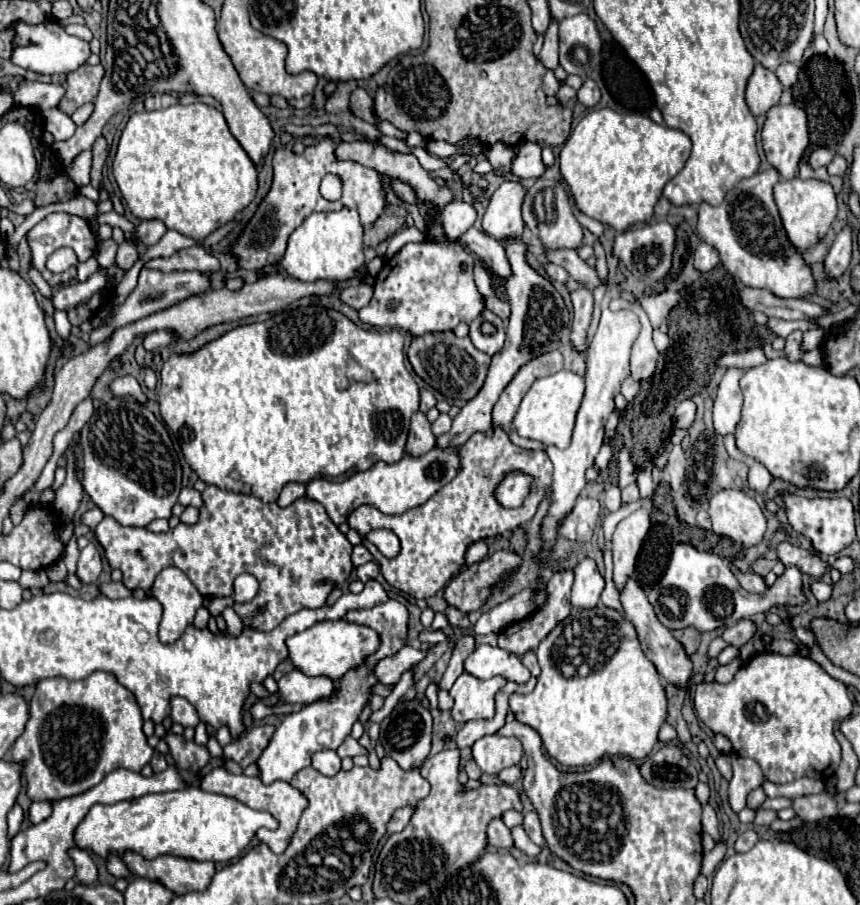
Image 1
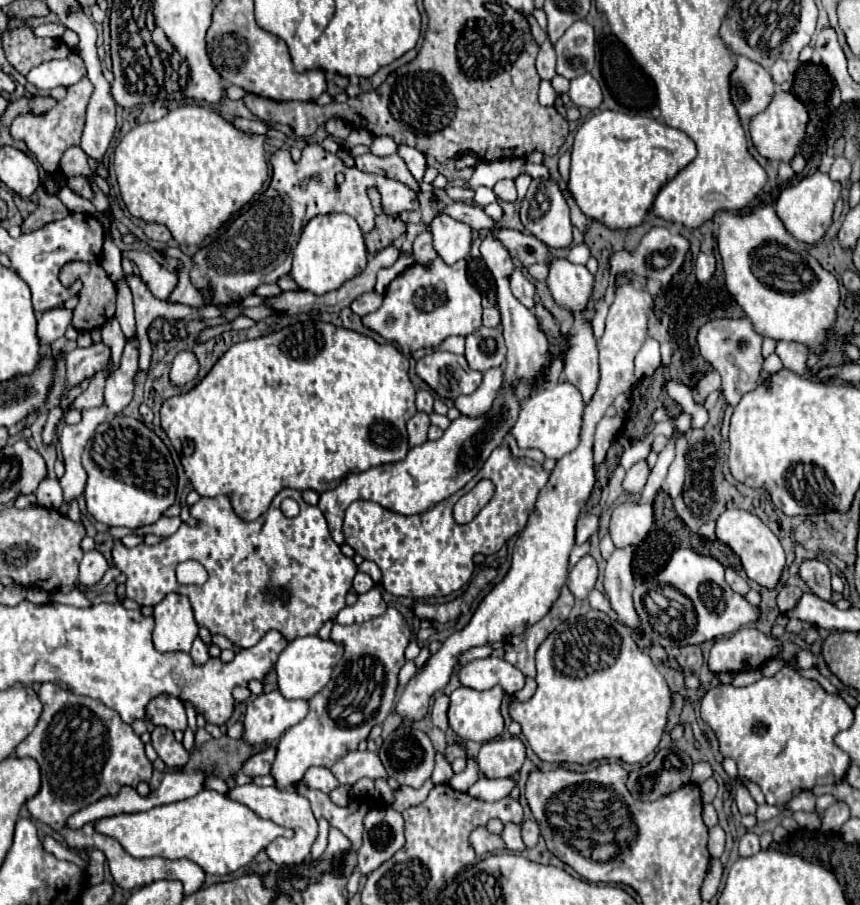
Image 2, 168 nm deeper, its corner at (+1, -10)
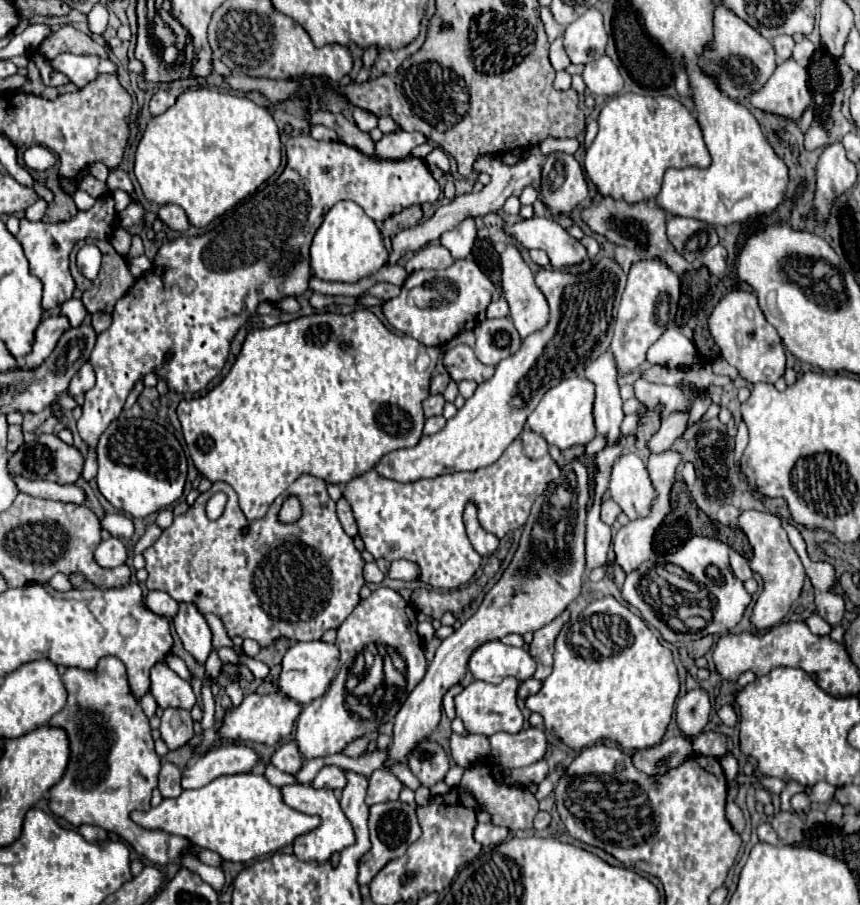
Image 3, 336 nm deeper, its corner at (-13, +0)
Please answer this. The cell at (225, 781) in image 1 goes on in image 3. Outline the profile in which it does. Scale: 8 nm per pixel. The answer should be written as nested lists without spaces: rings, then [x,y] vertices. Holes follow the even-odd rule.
[[[288,784],[288,786],[282,786],[280,792],[282,792],[282,800],[290,808],[294,808],[294,810],[298,810],[302,814],[316,814],[316,816],[322,818],[322,824],[316,830],[312,830],[308,834],[302,834],[302,836],[298,836],[294,840],[294,844],[292,844],[294,856],[298,856],[300,860],[326,862],[332,856],[332,852],[342,852],[346,846],[354,844],[356,838],[354,838],[352,826],[350,826],[348,818],[344,816],[344,812],[340,810],[338,798],[334,796],[332,790],[326,790],[326,788],[318,790],[314,786],[304,786],[304,784]]]

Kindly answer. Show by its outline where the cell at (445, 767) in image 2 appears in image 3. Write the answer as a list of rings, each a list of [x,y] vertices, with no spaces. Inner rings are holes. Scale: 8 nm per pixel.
[[[454,764],[454,766],[448,770],[448,774],[446,774],[444,782],[446,782],[448,786],[458,786],[458,784],[460,784],[460,780],[462,780],[462,774],[464,774],[464,768],[462,768],[462,766],[458,766],[458,764]]]

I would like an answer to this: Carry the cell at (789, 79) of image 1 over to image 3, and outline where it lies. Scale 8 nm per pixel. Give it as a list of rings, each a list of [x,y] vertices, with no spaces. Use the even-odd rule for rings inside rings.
[[[776,36],[774,38],[774,48],[776,48],[776,58],[782,60],[790,60],[792,58],[792,50],[794,50],[794,40],[790,36]]]

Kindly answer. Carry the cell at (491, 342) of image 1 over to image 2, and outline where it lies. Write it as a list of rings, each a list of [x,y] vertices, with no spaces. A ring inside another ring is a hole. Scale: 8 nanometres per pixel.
[[[480,326],[476,332],[466,336],[466,360],[472,370],[486,372],[496,368],[506,358],[504,336],[498,328]]]

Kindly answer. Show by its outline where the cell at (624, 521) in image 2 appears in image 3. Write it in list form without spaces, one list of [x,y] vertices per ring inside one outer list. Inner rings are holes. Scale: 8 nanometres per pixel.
[[[624,454],[612,466],[610,494],[630,520],[648,516],[654,496],[658,496],[644,462],[636,454]]]

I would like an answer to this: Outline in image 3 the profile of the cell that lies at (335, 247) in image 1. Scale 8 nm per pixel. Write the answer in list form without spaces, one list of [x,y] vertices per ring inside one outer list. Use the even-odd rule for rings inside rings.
[[[352,200],[336,202],[310,244],[310,266],[316,278],[326,282],[348,282],[354,284],[362,278],[376,274],[388,260],[388,250],[384,248],[382,234],[374,220]]]

